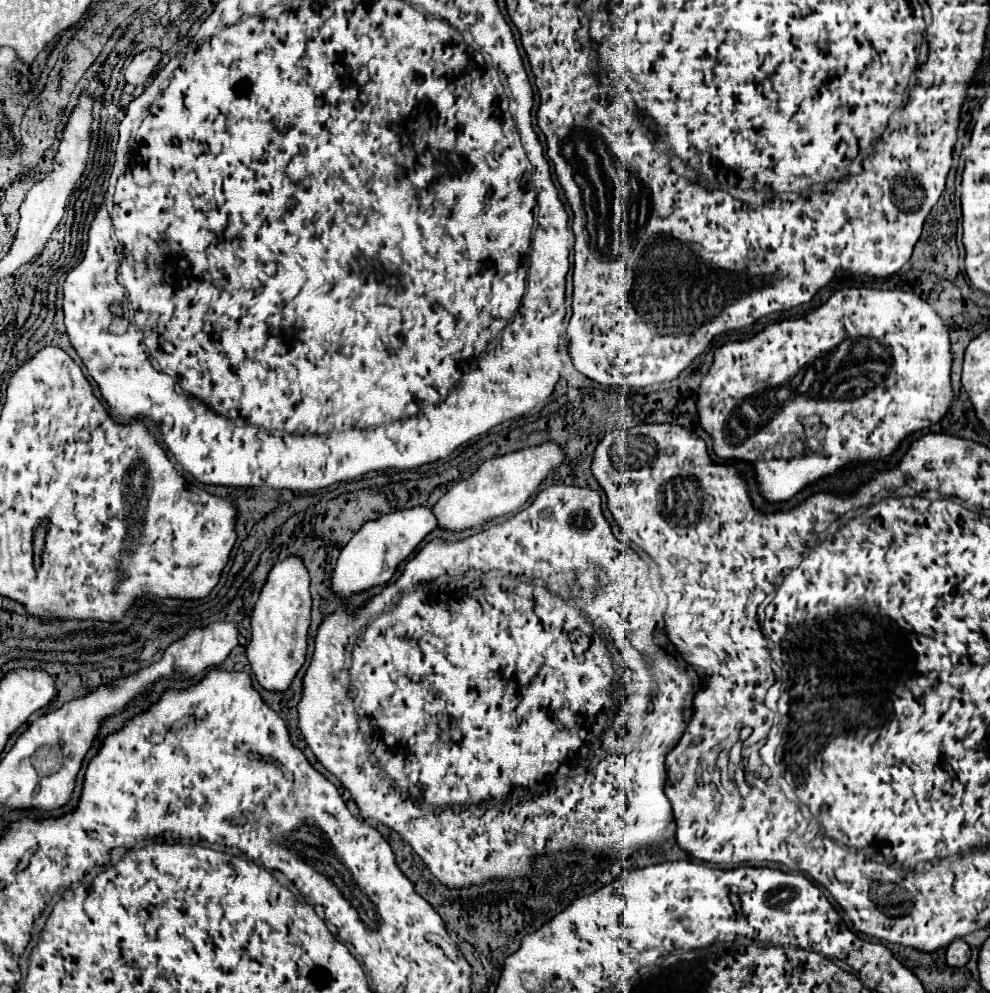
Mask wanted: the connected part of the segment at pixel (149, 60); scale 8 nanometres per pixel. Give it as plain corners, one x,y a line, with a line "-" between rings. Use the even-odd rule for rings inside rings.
148,49
148,51
138,53
126,67
126,83
130,85
146,83
148,77
152,77
158,63
162,61
162,55
164,53
160,49

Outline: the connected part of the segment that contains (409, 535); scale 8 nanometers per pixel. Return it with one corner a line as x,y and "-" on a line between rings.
418,505
412,509
404,511
394,511
388,515
382,515
380,519
366,521
358,533
348,541
348,545
342,549
334,575
332,575
332,591
336,595
348,597
352,593
370,589
374,585
390,581
394,575
396,567
400,561
404,561
416,547
418,543
436,529
436,515
432,507
428,505

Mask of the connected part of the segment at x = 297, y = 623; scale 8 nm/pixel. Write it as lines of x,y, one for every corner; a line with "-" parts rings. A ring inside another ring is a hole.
298,555
276,563
268,573
258,603
252,611
252,639
246,647
248,661
260,685
272,691
286,691
306,661
306,639
310,627
310,575

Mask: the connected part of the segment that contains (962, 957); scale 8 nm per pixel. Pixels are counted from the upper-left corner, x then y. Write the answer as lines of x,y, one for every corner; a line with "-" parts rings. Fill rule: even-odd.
956,939
956,943
950,943
946,949
946,963
950,967
964,967
970,959
970,947
964,939

